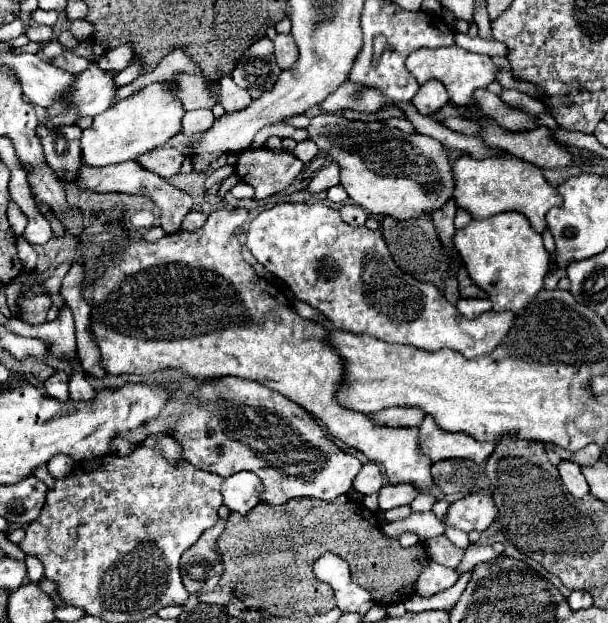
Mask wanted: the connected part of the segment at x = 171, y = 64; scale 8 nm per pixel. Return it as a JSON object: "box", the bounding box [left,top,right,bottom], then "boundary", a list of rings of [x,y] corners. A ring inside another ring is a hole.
{"box":[114,48,218,112],"boundary":[[[177,48],[172,50],[168,56],[164,56],[164,60],[162,60],[162,62],[160,62],[152,72],[146,72],[146,74],[142,74],[140,78],[132,80],[130,84],[126,84],[126,86],[118,88],[118,90],[116,90],[114,104],[116,104],[118,100],[130,98],[132,94],[138,94],[140,90],[144,90],[144,86],[150,86],[150,84],[154,84],[154,82],[166,82],[166,84],[174,86],[174,90],[176,90],[174,94],[176,94],[178,102],[184,106],[184,110],[186,110],[186,112],[188,112],[188,110],[196,110],[196,108],[212,108],[212,106],[218,102],[218,98],[216,98],[216,88],[208,88],[208,86],[204,86],[204,83],[207,82],[201,75],[199,67],[192,62],[184,49]]]}

